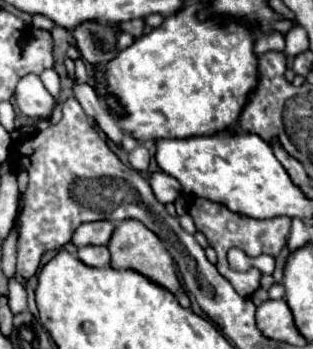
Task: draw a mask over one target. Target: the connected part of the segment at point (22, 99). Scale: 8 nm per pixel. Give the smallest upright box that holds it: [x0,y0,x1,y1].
[16,73,54,119]

